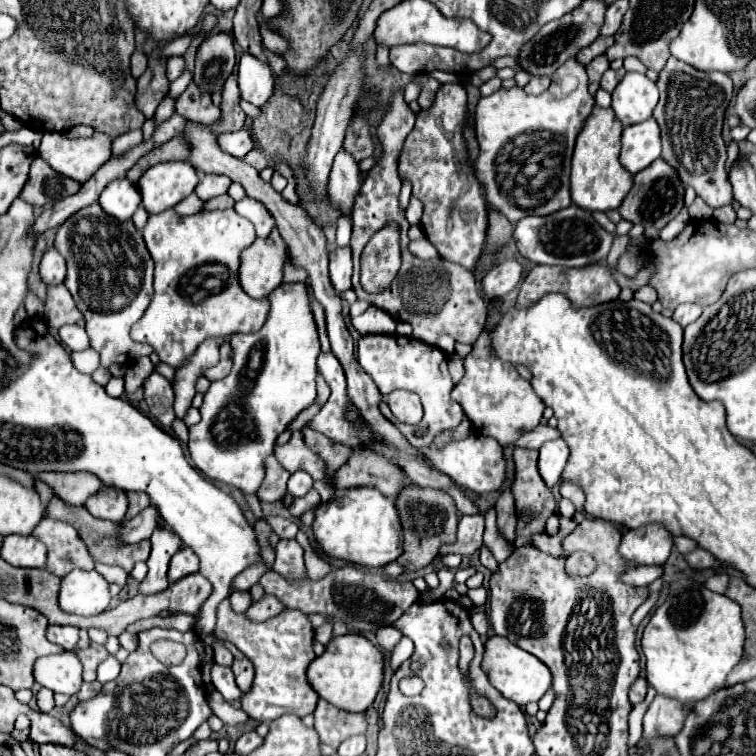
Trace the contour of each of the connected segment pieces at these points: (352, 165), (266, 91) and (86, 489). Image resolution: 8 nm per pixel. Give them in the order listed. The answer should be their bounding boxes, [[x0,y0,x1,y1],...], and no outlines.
[[329,149,359,213],[239,53,275,107],[37,471,103,505]]

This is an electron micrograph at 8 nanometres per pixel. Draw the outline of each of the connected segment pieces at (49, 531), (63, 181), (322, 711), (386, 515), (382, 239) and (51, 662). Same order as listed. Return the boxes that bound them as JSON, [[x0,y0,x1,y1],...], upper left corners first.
[[31,517,93,577],[21,157,81,207],[313,699,367,747],[311,487,403,569],[361,225,401,293],[35,651,83,695]]

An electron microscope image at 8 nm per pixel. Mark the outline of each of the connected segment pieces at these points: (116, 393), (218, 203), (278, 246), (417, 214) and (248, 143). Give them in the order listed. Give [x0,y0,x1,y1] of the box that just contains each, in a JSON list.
[[107,377,125,397],[203,195,233,211],[239,229,287,299],[407,197,423,225],[219,129,255,157]]

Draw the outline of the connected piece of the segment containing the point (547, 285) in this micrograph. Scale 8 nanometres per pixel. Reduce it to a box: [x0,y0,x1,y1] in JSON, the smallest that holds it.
[517,265,621,309]

